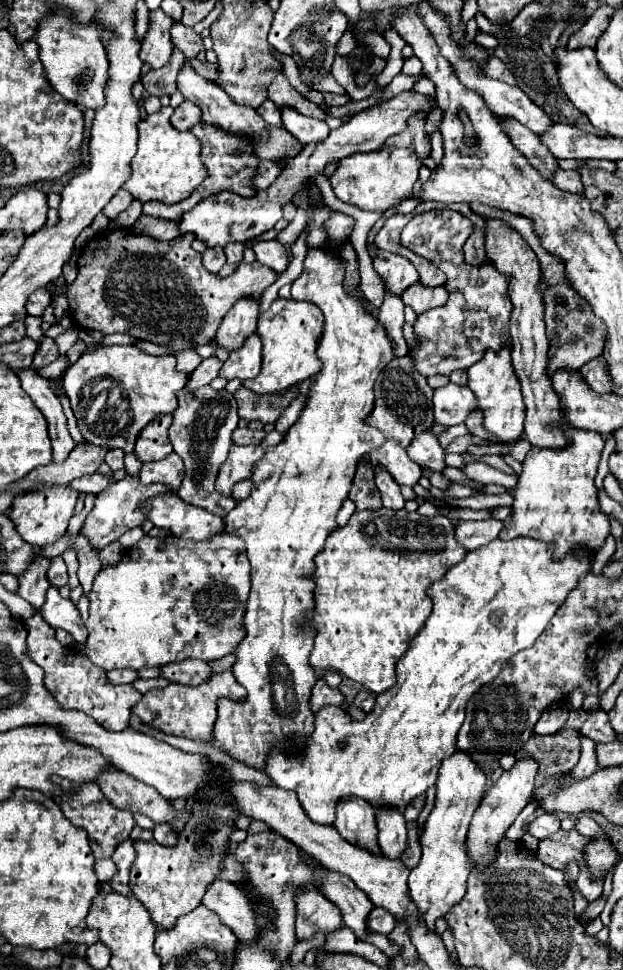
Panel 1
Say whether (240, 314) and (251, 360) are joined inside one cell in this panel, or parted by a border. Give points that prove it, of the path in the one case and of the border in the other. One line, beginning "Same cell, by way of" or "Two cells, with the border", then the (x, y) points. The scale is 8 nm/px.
Two cells, with the border (230, 351), (237, 350), (252, 334), (257, 333)

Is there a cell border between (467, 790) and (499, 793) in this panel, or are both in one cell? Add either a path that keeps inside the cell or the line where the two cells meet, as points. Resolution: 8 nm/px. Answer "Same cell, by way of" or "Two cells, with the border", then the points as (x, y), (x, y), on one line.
Two cells, with the border (473, 869), (473, 860), (469, 857), (466, 840), (469, 825), (478, 806), (480, 806), (481, 801), (484, 799), (487, 789)

